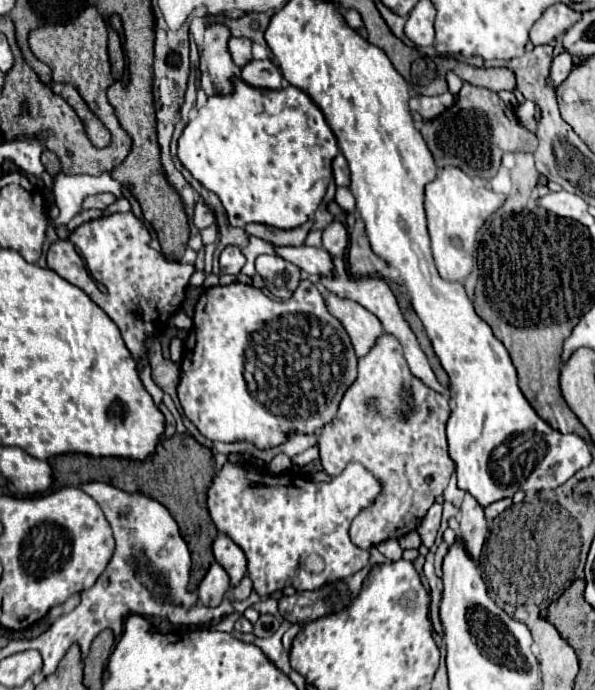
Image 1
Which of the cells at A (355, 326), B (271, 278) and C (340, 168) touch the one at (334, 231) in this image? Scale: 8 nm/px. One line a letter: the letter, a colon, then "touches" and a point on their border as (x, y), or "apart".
A: apart
B: apart
C: apart

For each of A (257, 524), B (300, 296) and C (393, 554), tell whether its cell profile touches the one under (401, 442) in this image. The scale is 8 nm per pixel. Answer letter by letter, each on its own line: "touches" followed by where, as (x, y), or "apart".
A: touches (364, 508)
B: touches (342, 396)
C: touches (387, 539)

